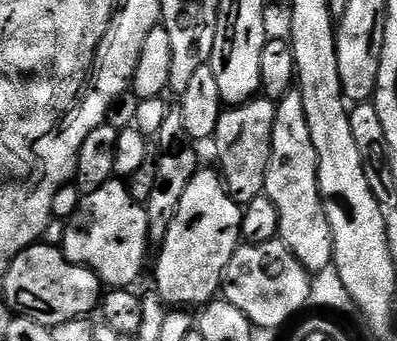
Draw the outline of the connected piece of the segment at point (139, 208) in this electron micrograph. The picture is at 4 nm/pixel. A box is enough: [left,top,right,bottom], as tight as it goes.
[65,180,150,288]

